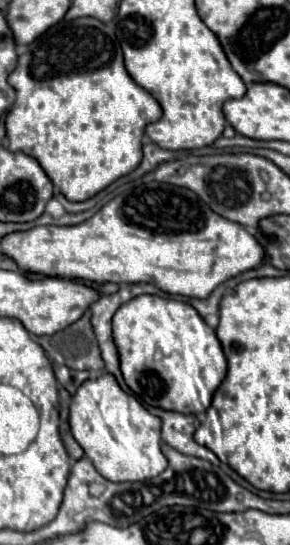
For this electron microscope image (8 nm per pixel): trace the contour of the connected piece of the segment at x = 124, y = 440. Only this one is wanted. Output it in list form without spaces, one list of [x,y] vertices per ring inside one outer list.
[[[112,373],[86,379],[70,401],[70,431],[98,473],[108,481],[144,481],[162,473],[168,459],[160,451],[160,421],[118,385]]]

